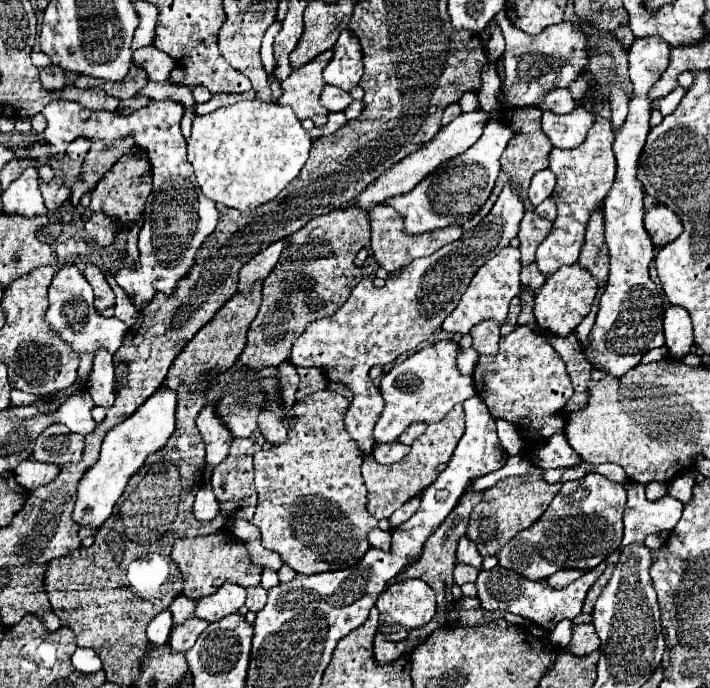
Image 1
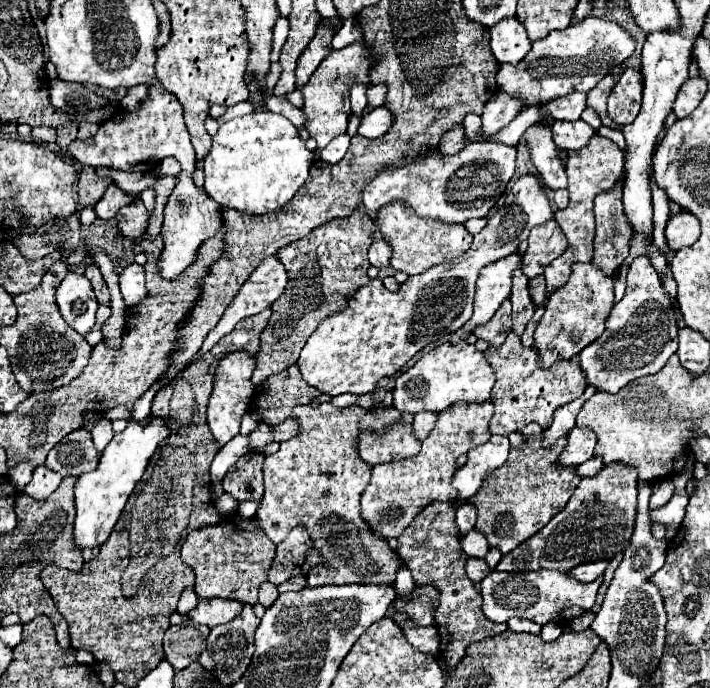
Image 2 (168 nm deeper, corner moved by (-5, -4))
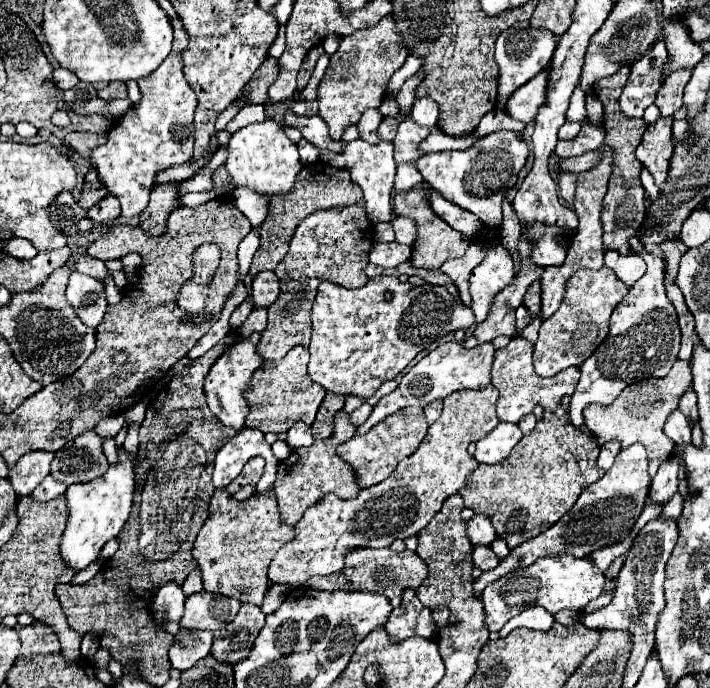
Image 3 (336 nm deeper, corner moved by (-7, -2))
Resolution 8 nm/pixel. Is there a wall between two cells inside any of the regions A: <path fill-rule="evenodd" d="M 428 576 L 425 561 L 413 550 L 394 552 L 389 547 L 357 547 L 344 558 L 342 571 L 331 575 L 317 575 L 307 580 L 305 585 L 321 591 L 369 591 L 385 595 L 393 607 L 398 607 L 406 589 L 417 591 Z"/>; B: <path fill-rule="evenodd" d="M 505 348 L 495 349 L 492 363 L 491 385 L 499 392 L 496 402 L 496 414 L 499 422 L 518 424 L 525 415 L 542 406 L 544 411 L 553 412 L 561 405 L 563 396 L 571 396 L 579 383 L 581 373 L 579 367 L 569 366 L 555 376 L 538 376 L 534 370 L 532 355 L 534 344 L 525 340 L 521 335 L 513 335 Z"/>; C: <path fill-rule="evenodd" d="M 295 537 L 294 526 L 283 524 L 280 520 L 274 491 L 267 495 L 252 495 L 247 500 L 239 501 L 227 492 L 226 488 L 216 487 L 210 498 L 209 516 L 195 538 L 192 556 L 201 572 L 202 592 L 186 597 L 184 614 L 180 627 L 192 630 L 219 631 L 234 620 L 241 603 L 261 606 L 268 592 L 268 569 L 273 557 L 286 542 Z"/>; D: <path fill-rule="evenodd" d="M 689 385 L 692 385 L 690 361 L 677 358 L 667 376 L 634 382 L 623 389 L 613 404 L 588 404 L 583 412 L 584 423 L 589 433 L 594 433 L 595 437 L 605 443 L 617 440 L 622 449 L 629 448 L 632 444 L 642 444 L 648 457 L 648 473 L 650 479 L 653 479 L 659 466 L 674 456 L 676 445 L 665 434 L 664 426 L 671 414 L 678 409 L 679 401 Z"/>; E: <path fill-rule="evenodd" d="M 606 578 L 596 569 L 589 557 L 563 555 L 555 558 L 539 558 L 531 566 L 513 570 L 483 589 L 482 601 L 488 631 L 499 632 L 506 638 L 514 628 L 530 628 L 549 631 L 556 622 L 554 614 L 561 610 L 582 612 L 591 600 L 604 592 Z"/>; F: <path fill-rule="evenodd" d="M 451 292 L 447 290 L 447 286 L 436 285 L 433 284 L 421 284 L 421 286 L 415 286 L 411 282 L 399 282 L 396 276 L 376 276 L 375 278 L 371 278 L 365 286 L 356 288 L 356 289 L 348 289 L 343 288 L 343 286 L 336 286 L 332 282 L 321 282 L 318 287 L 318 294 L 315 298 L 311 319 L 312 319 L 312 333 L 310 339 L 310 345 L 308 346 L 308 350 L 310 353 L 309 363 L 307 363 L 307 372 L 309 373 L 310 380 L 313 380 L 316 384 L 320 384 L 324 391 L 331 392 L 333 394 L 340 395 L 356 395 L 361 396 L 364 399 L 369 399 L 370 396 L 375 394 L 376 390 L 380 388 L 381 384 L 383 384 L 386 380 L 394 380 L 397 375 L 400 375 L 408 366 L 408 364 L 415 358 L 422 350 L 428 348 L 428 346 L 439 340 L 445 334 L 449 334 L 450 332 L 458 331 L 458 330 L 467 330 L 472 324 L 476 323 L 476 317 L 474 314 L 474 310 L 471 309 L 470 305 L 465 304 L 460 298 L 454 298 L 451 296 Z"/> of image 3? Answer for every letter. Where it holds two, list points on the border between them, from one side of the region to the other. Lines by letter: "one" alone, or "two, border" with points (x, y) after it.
A: one
B: one
C: two, border (203, 590), (221, 593), (242, 602)
D: one
E: two, border (553, 615), (543, 607), (525, 608), (512, 617), (498, 631)
F: one

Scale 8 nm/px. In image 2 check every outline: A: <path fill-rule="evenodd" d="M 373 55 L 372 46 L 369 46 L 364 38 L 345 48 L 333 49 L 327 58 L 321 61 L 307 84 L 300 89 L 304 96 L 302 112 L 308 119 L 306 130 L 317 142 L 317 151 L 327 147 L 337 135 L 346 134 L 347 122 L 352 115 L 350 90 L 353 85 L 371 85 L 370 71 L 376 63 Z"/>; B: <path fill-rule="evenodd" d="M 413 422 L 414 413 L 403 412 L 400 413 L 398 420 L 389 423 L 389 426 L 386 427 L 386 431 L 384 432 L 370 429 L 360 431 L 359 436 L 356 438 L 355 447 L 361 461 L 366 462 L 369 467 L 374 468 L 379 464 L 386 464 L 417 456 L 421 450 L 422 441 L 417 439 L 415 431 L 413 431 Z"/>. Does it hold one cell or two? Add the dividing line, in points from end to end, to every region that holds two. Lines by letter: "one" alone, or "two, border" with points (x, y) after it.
A: one
B: one

